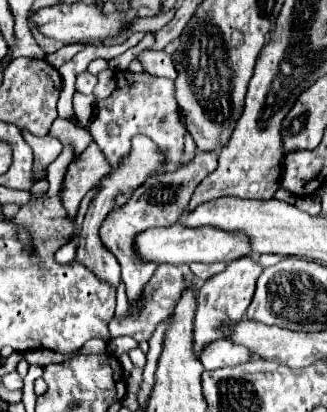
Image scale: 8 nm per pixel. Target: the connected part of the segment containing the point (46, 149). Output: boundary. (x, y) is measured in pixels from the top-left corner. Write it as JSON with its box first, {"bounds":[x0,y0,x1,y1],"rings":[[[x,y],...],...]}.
{"bounds":[21,130,63,180],"rings":[[[21,130],[23,132],[23,138],[25,142],[33,148],[33,154],[35,154],[35,162],[33,162],[33,172],[35,172],[35,180],[39,180],[43,176],[43,170],[61,154],[61,148],[63,144],[53,138],[53,136],[43,136],[43,138],[37,138],[33,134],[29,134],[27,130]]]}

